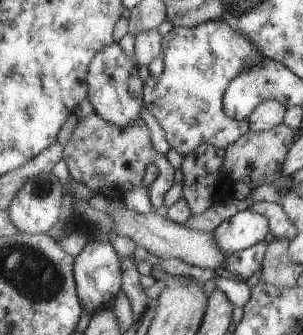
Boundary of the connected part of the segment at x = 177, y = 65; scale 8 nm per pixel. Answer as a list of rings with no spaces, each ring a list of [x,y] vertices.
[[[207,21],[193,28],[173,26],[163,37],[162,45],[164,71],[158,78],[149,76],[144,86],[144,104],[161,123],[172,148],[183,156],[205,143],[226,149],[247,134],[250,122],[238,121],[225,112],[224,94],[237,75],[269,58],[223,21]]]

